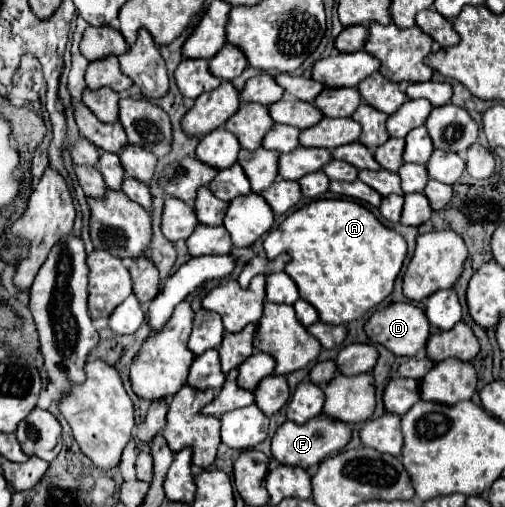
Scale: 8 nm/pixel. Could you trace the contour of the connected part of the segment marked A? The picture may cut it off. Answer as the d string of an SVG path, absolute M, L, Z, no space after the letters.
M314 200L294 210L276 230L264 238L264 250L268 258L278 254L290 254L290 262L284 272L296 282L300 298L310 302L324 324L348 324L350 320L362 318L370 308L378 306L394 288L394 280L406 258L406 240L386 228L370 210L352 200Z

